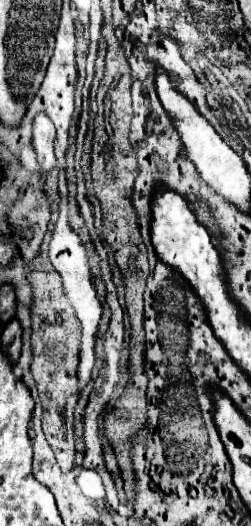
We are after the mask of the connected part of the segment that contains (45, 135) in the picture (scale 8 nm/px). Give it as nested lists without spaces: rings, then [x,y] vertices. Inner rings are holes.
[[[44,112],[36,114],[32,122],[32,144],[36,148],[36,156],[38,156],[42,174],[48,172],[56,164],[54,140],[56,140],[56,128],[52,120]]]

